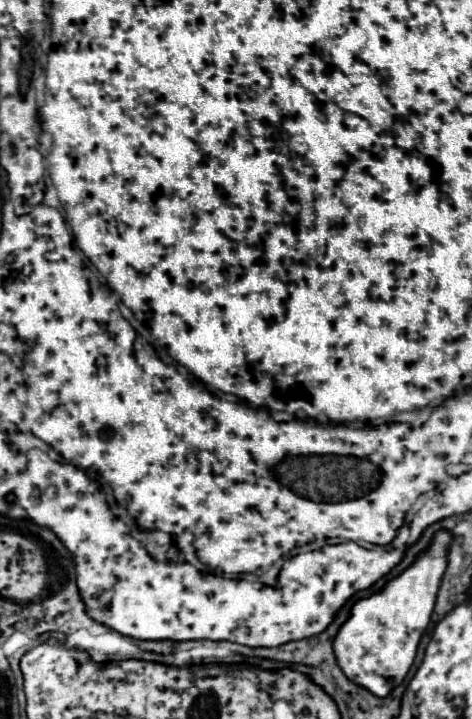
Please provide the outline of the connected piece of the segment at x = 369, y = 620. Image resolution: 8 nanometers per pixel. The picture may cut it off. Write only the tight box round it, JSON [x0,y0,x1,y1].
[333,529,453,697]

